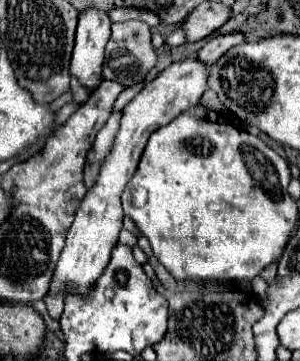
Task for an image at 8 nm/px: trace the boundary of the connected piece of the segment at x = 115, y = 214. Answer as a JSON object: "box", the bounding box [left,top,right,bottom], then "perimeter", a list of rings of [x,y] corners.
{"box":[51,57,209,293],"perimeter":[[[187,57],[183,61],[171,63],[151,83],[147,83],[141,89],[141,93],[133,97],[131,103],[123,107],[119,131],[115,135],[111,151],[103,159],[95,185],[85,193],[81,205],[75,211],[75,221],[69,227],[65,249],[61,251],[61,257],[51,281],[51,291],[59,291],[59,289],[69,291],[71,287],[75,293],[89,293],[89,289],[93,287],[93,281],[97,281],[97,277],[103,273],[105,265],[109,263],[111,251],[117,245],[119,231],[123,229],[121,193],[137,169],[139,157],[147,145],[149,135],[157,127],[167,125],[179,113],[199,103],[203,91],[207,89],[207,69],[209,67],[201,65],[195,57]]]}

